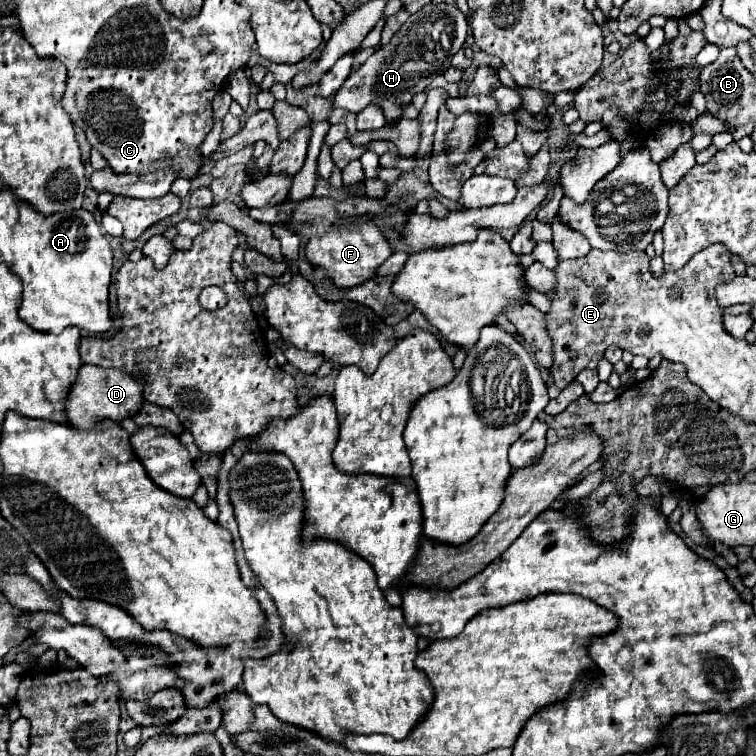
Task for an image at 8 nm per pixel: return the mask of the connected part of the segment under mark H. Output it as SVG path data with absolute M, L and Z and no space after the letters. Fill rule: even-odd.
M429 3L417 13L409 15L403 27L395 33L395 37L375 51L357 71L351 75L335 95L335 107L343 107L351 113L361 111L369 103L377 103L383 107L387 123L393 123L401 117L399 105L411 103L411 97L437 77L443 75L451 67L453 55L461 49L467 37L469 23L465 15L455 5L447 3Z

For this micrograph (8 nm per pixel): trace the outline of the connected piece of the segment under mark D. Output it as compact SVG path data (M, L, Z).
M83 365L79 369L77 381L69 389L65 397L65 415L71 425L91 429L101 419L113 419L123 421L127 417L133 417L143 403L143 383L131 377L129 373L123 373L121 369L105 369L97 365Z

